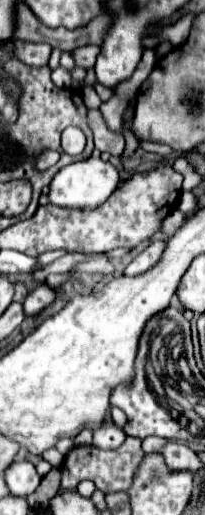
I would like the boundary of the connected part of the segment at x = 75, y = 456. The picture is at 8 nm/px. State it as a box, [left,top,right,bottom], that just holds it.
[61,437,145,493]

